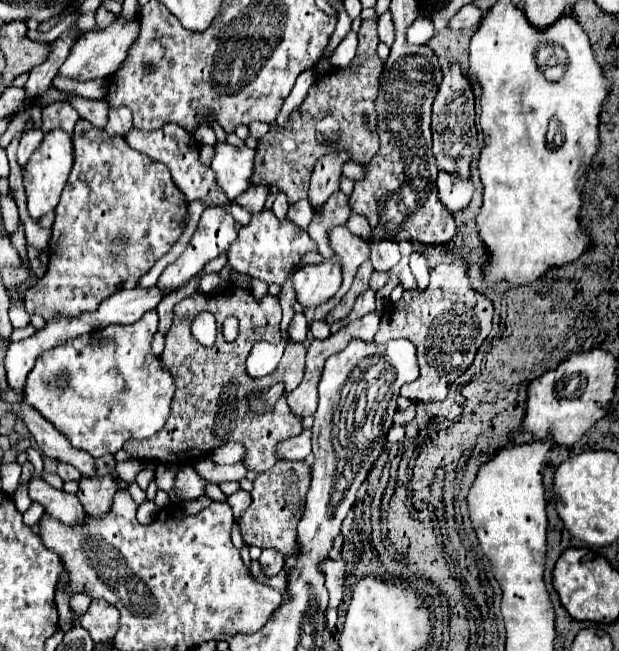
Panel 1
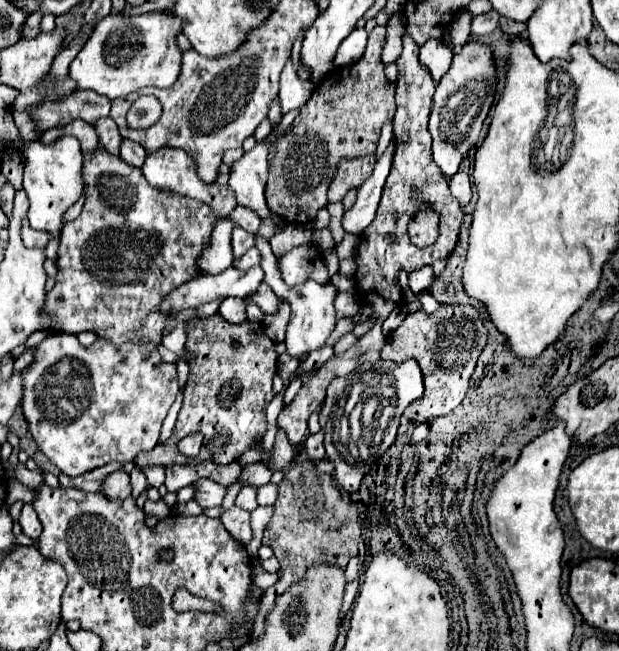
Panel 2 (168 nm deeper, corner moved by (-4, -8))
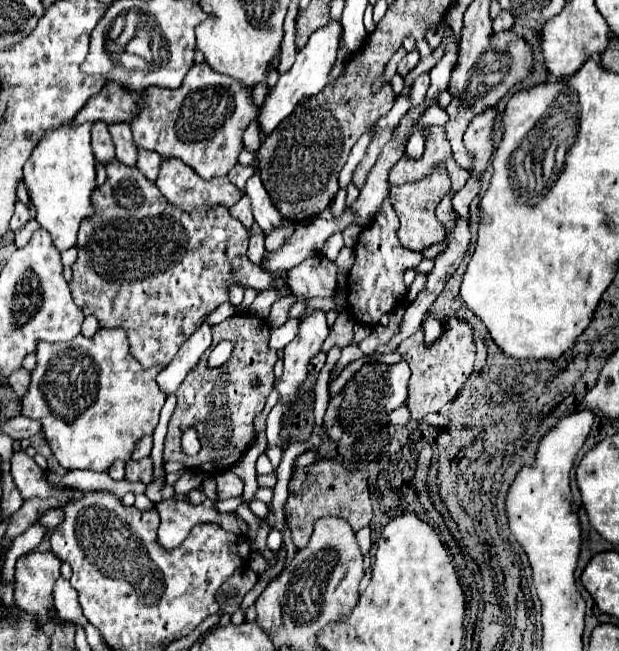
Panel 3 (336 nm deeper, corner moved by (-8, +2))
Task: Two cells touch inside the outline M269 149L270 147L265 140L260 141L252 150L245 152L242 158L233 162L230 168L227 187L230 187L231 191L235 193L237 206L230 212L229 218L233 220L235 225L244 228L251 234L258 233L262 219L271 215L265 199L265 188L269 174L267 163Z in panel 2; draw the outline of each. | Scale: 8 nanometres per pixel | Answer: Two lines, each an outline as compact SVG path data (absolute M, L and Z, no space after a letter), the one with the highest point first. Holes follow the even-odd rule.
M260 141L236 162L231 164L227 187L235 193L237 205L255 210L259 218L271 215L265 199L265 188L269 174L267 157L270 147Z
M235 206L234 210L230 212L229 218L233 220L235 225L244 228L251 234L258 233L260 228L260 222L262 219L259 218L259 214L255 213L255 210L246 209L245 206Z

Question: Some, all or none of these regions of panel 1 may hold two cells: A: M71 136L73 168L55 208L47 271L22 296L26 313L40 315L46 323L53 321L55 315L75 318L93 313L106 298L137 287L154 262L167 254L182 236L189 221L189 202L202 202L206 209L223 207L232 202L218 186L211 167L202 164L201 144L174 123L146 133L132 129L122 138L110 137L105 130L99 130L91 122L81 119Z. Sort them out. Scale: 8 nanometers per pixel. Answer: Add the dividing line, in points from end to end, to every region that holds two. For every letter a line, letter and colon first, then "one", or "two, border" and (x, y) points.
A: two, border (125, 138), (125, 141), (133, 149), (163, 164), (175, 186), (189, 201)

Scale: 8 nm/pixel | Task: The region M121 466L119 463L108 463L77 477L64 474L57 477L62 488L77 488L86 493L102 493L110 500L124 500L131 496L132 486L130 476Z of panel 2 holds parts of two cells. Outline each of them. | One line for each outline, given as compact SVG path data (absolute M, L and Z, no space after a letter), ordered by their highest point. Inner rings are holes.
M108 463L106 466L98 467L95 470L90 470L77 477L71 477L64 474L57 476L59 479L60 487L62 488L77 488L86 493L99 493L102 481L118 470L122 465L119 463Z
M120 467L102 481L99 493L110 500L124 500L132 494L130 476Z

